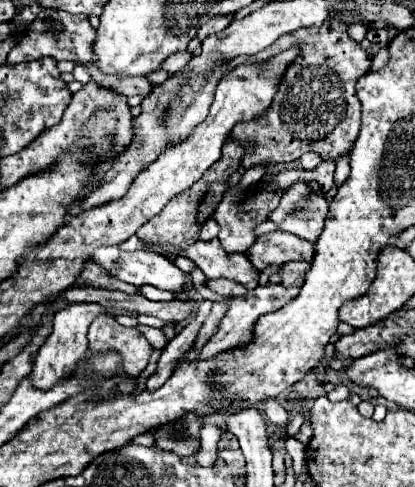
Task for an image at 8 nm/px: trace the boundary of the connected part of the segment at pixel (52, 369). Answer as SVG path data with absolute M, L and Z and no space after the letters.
M68 303L62 311L56 313L54 317L54 329L48 335L46 343L40 347L36 359L34 359L34 369L32 369L32 383L38 389L52 389L52 385L56 385L56 381L60 381L60 377L68 377L68 373L72 373L72 369L76 369L76 361L80 361L80 357L84 357L84 353L88 353L88 327L90 323L104 313L106 309L96 305L96 303Z

